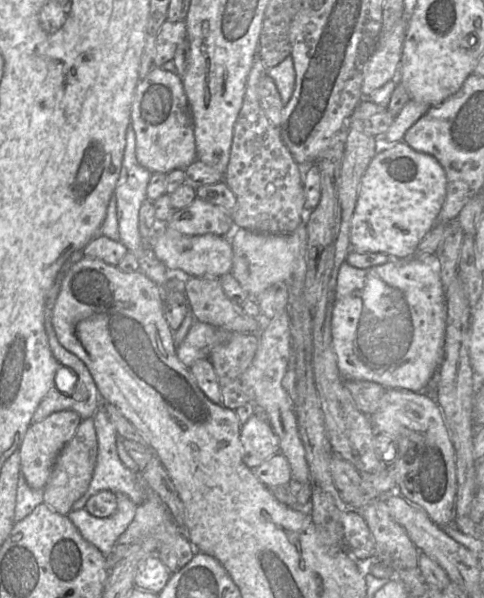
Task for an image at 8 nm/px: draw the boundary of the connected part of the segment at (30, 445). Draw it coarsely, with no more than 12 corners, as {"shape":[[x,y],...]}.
{"shape":[[62,410],[31,423],[19,451],[21,475],[44,489],[81,420]]}

